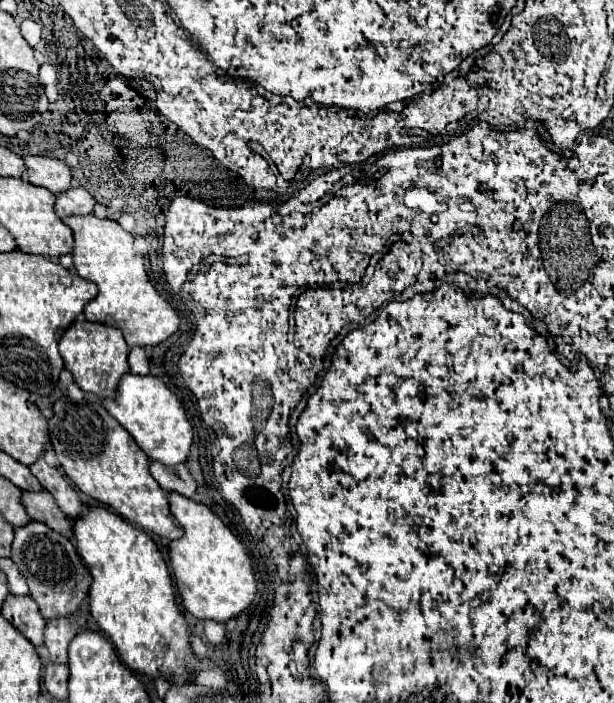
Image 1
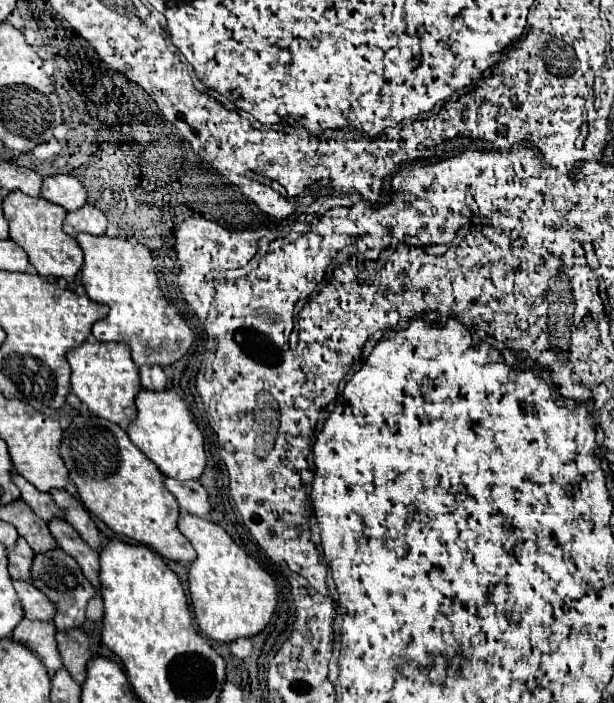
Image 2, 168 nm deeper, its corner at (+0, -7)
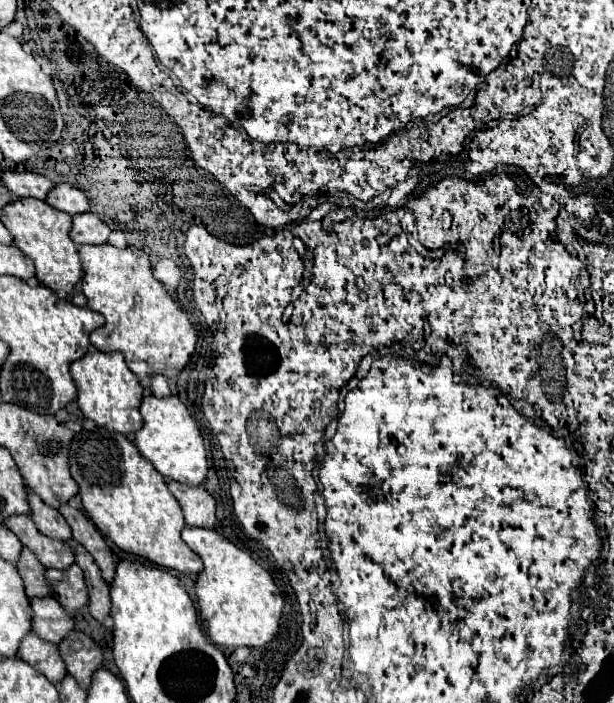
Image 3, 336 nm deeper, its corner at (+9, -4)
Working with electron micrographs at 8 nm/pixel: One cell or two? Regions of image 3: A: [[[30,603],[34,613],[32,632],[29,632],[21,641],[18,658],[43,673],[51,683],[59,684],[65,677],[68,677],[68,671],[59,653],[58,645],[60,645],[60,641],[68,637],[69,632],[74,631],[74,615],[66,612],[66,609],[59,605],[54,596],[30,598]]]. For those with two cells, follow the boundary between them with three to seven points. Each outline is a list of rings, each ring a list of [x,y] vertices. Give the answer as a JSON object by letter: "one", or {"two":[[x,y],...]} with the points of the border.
{"A":{"two":[[32,632],[45,640],[57,645]]}}

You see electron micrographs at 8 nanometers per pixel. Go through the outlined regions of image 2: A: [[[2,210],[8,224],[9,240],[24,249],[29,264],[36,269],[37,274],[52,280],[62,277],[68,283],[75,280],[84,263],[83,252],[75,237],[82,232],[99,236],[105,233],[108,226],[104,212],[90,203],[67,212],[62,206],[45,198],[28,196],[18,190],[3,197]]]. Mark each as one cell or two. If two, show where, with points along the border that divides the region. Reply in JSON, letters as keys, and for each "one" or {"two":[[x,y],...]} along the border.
{"A":{"two":[[67,212],[62,221],[62,229],[74,237]]}}

